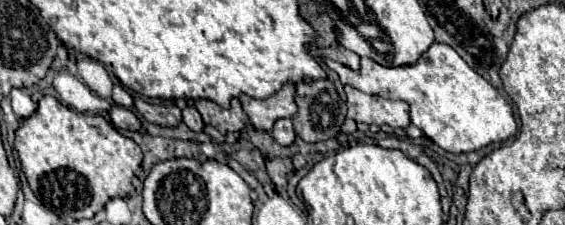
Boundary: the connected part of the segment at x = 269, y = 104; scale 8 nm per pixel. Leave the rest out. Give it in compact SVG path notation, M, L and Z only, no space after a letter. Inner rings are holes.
M284 83L284 87L268 99L252 99L248 95L242 95L240 101L242 101L242 107L244 107L246 115L250 117L252 125L256 129L270 131L270 127L274 125L276 119L292 117L296 113L294 93L296 93L296 85Z

